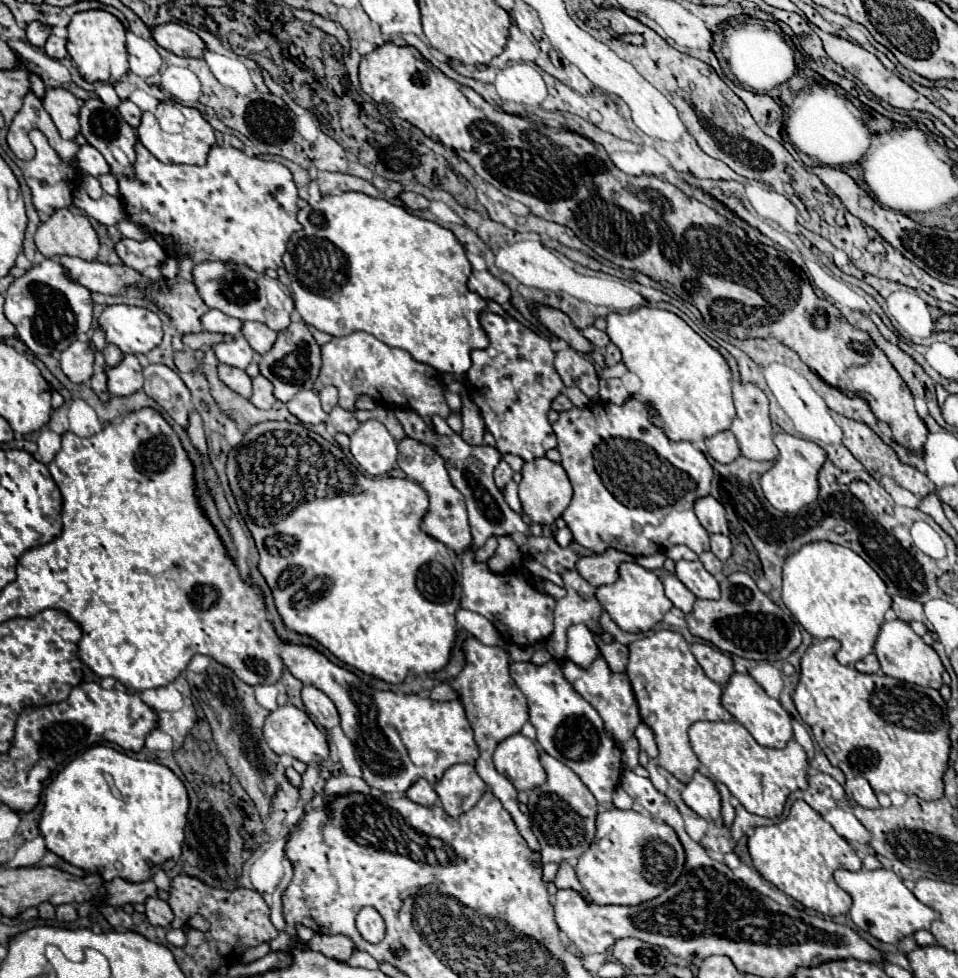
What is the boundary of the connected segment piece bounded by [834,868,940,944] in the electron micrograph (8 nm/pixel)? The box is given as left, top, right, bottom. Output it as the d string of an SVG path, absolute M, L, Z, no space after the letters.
M836 870L834 880L838 882L840 888L844 888L854 904L850 908L850 918L852 922L870 932L874 938L888 942L888 944L896 944L902 938L912 936L916 930L928 930L930 924L940 916L936 910L932 910L930 906L922 904L906 886L904 882L890 870L860 870L860 872L850 872L850 870Z

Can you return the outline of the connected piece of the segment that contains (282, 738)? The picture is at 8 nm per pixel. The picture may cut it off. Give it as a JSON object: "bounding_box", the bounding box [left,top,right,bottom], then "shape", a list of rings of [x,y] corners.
{"bounding_box":[264,704,330,762],"shape":[[[292,704],[280,706],[274,712],[268,714],[266,722],[264,722],[264,738],[268,742],[268,746],[280,756],[280,754],[288,754],[292,758],[298,758],[302,762],[324,762],[330,758],[330,748],[328,748],[328,738],[326,732],[322,732],[304,710],[298,710]]]}

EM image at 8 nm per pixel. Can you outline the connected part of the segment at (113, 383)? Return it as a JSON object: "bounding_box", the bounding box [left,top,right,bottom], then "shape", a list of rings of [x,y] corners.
{"bounding_box":[106,354,144,396],"shape":[[[124,354],[116,366],[108,366],[106,376],[108,376],[108,390],[114,396],[134,394],[144,384],[142,366],[134,354]]]}

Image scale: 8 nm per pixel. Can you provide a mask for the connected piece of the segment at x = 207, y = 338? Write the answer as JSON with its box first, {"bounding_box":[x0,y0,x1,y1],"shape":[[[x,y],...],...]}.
{"bounding_box":[182,332,224,350],"shape":[[[198,332],[198,334],[184,334],[182,336],[184,346],[188,346],[192,350],[198,350],[198,348],[204,348],[204,346],[214,346],[222,340],[224,340],[224,336],[214,334],[214,332]]]}

